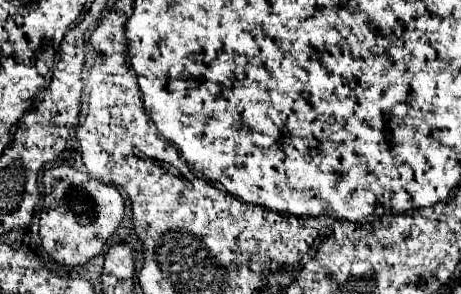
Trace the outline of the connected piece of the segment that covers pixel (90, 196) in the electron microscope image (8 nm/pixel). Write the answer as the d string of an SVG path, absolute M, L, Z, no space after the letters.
M71 166L47 170L41 182L47 210L41 210L39 214L39 234L49 256L63 266L79 266L99 256L125 216L125 200L119 190Z

